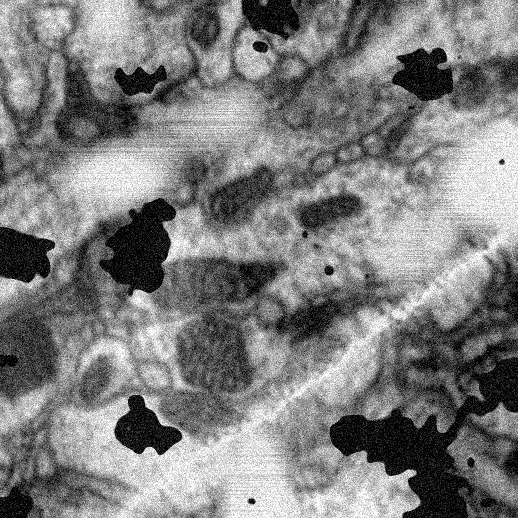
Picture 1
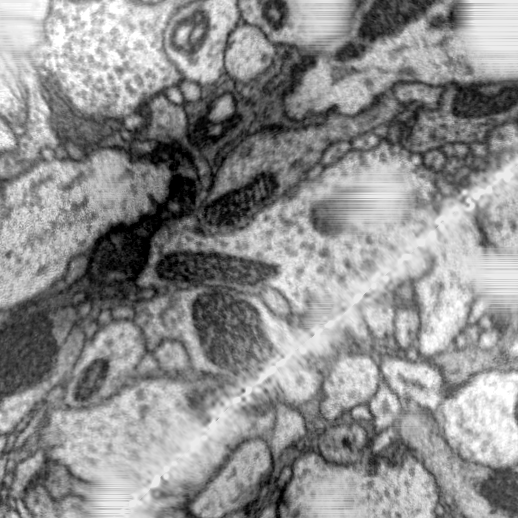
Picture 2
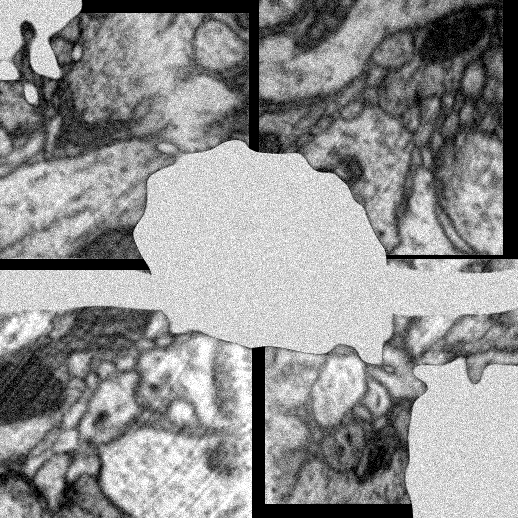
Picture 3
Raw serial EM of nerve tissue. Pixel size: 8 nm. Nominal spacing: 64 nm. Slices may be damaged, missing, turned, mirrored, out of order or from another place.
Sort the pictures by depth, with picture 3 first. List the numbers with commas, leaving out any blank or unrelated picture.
3, 2, 1

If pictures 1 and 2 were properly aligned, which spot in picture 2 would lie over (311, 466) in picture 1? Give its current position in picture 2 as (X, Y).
(337, 443)

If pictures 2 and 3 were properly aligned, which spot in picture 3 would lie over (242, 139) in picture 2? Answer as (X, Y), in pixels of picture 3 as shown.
(238, 114)

